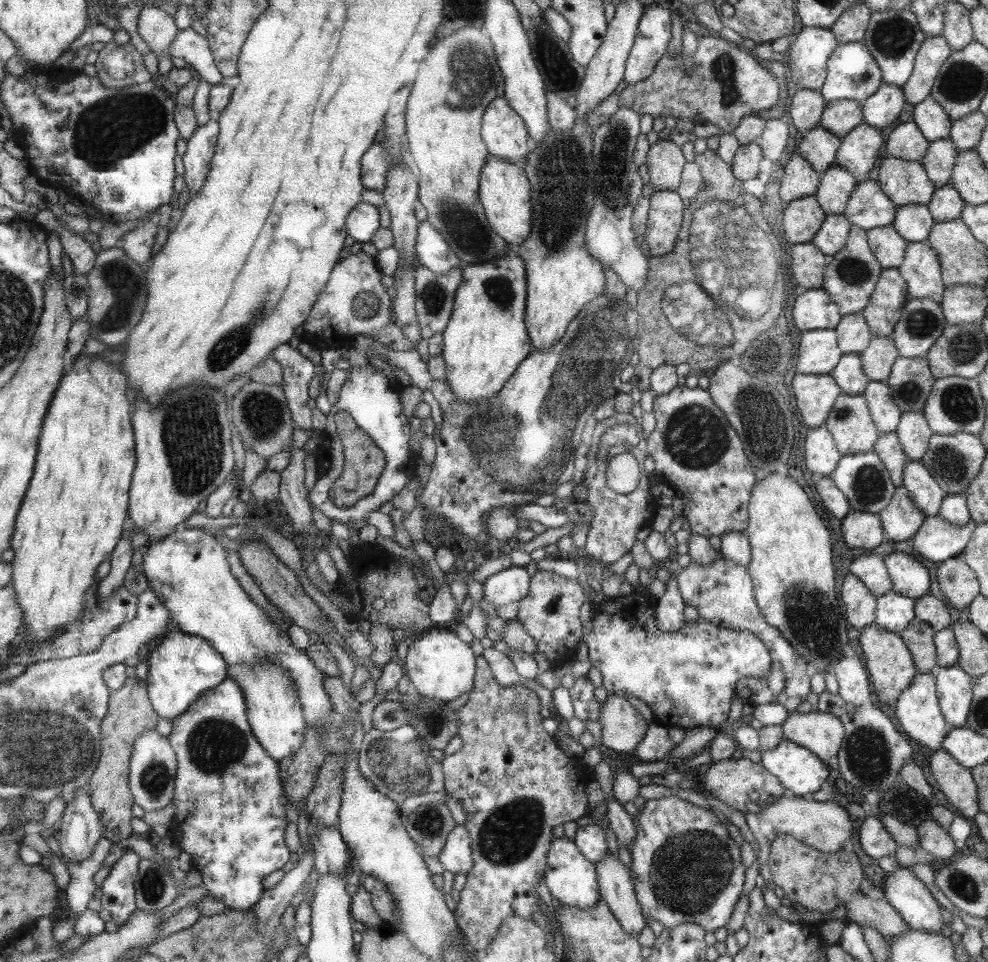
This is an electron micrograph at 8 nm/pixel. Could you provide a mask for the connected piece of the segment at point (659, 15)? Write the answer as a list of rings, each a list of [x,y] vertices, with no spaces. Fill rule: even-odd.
[[[657,3],[645,5],[638,26],[638,35],[627,60],[623,78],[627,82],[626,88],[652,74],[659,60],[666,54],[670,38],[672,18],[668,7]]]

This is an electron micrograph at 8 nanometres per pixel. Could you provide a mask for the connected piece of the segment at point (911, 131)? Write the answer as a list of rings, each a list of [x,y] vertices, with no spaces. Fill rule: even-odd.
[[[914,121],[899,124],[900,126],[888,130],[890,134],[885,148],[886,154],[900,160],[921,162],[927,154],[930,142]]]

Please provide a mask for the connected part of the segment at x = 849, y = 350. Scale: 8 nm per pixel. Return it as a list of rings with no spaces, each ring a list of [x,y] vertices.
[[[861,312],[843,316],[835,331],[838,333],[838,343],[843,354],[861,354],[875,337],[867,324],[867,317]]]

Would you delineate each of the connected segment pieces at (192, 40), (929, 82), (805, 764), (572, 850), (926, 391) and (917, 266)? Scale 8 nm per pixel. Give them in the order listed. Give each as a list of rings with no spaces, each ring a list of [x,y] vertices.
[[[191,27],[178,32],[170,43],[169,54],[174,58],[184,58],[197,76],[213,86],[221,84],[224,80],[223,73],[219,71],[213,59],[209,41]]]
[[[944,36],[927,37],[923,46],[919,48],[919,54],[916,55],[912,76],[903,87],[910,104],[920,104],[931,95],[935,78],[952,52]]]
[[[784,739],[776,748],[772,750],[763,750],[761,752],[761,763],[774,776],[779,777],[783,787],[791,794],[812,794],[820,790],[820,784],[828,778],[828,768],[824,762],[820,762],[819,756],[816,756],[811,750],[804,748],[803,745],[797,745],[795,741]]]
[[[569,837],[557,838],[547,856],[547,875],[544,880],[549,888],[546,896],[558,899],[561,904],[588,910],[594,908],[602,898],[599,892],[598,874],[595,864],[580,852],[578,845]]]
[[[900,356],[886,383],[895,403],[904,413],[908,413],[923,412],[936,381],[937,378],[934,378],[930,369],[930,361],[926,357],[913,359]]]
[[[907,242],[906,258],[897,269],[907,281],[908,298],[930,298],[941,302],[947,287],[943,283],[937,252],[928,242]]]

